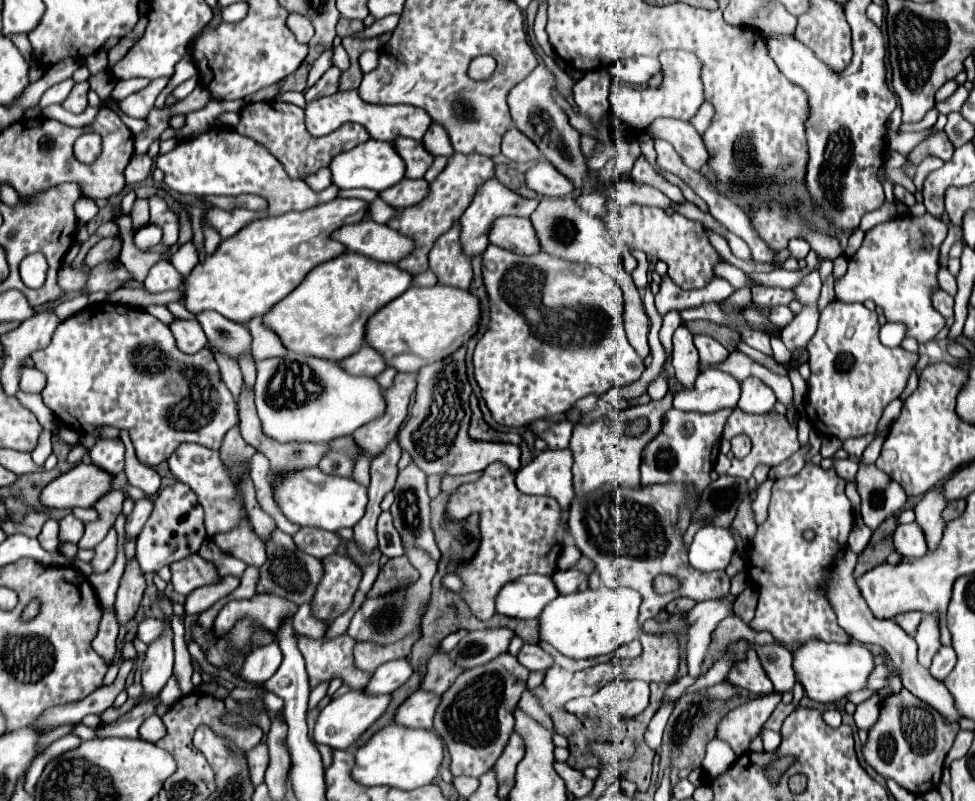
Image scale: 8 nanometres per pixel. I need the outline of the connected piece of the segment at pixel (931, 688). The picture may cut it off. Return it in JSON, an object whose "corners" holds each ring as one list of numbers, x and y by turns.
{"corners":[[845,548,845,552,841,552,841,556,837,556,837,560,833,560,833,576,829,576,829,592,825,592,825,596,829,596,829,604,833,604,839,626,845,632,849,632,851,638,857,640,857,642,869,642,869,644,881,646,889,654,889,658,891,658,897,674,899,674,903,686,913,696,921,698,923,702,927,702,935,710,939,710,947,720,957,722,959,716,957,716,957,710,953,706,953,698,951,698,949,690,943,686,941,680,933,678,931,672,917,662,917,644,915,644,915,640,911,636,907,636,905,630,901,630,899,624,895,624,893,620,877,620,875,616,871,616,871,612,865,606,865,602,861,600,857,584,855,584,855,576,853,576,855,564,857,564,857,554,851,548]]}

